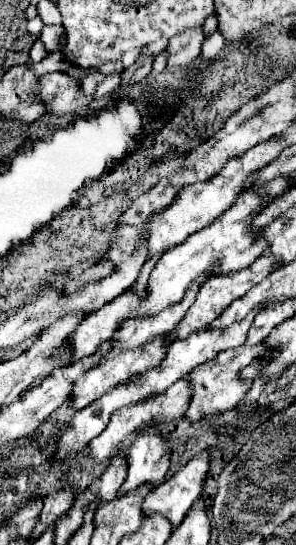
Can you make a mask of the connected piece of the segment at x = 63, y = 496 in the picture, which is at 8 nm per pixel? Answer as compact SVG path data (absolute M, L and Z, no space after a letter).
M59 491L59 493L45 497L39 523L43 523L43 527L55 525L67 513L67 509L71 509L71 503L75 503L71 491Z

